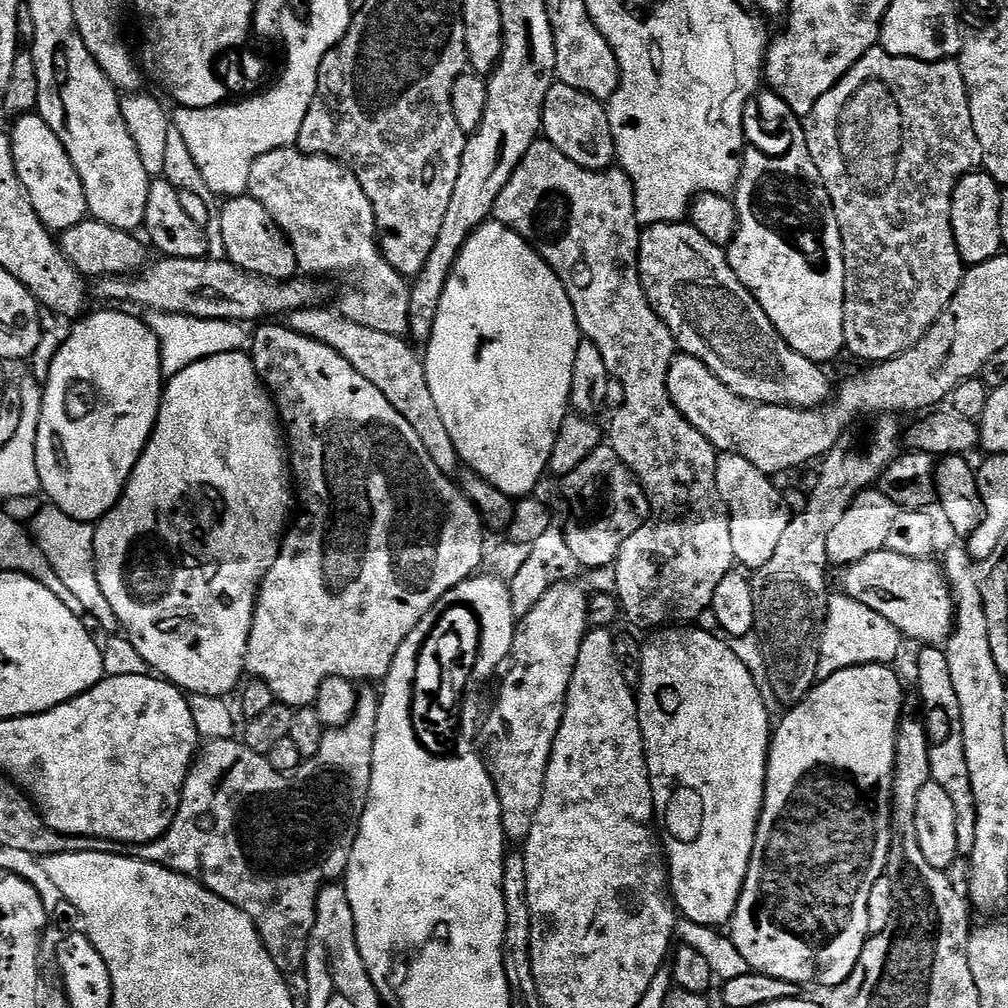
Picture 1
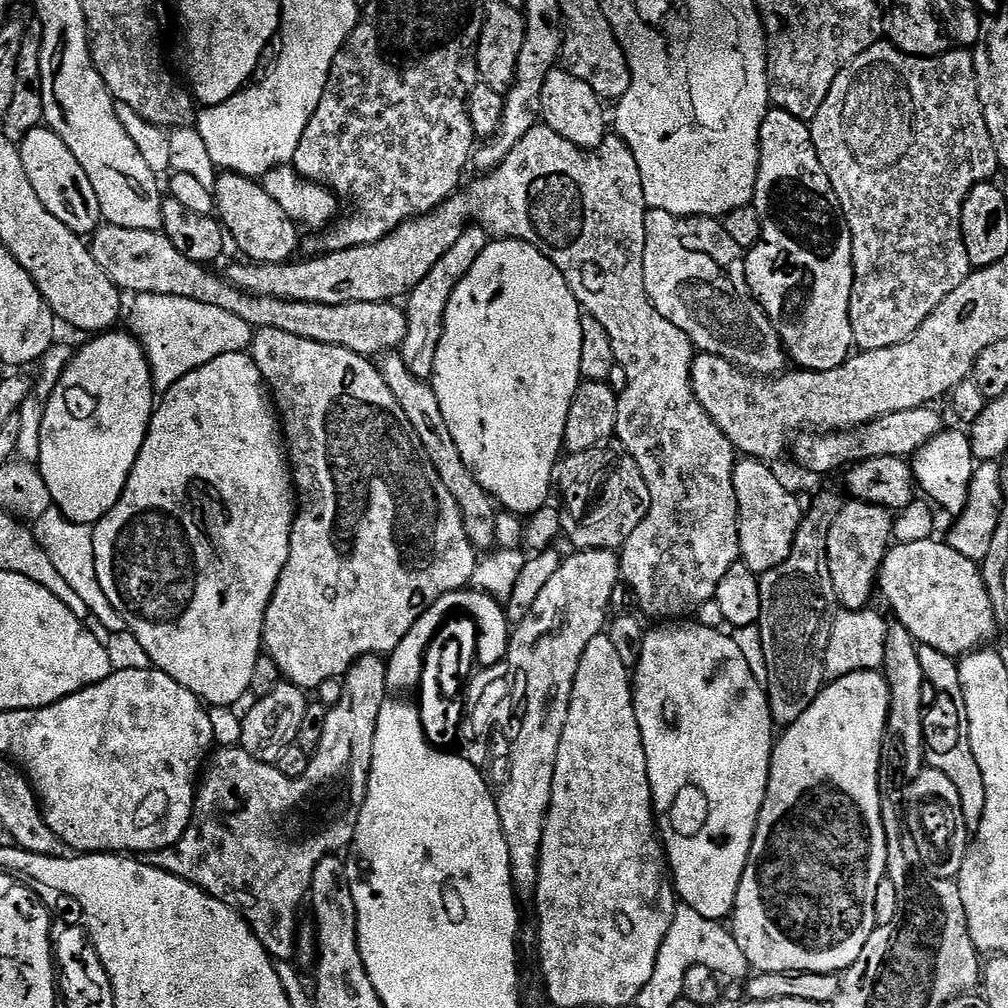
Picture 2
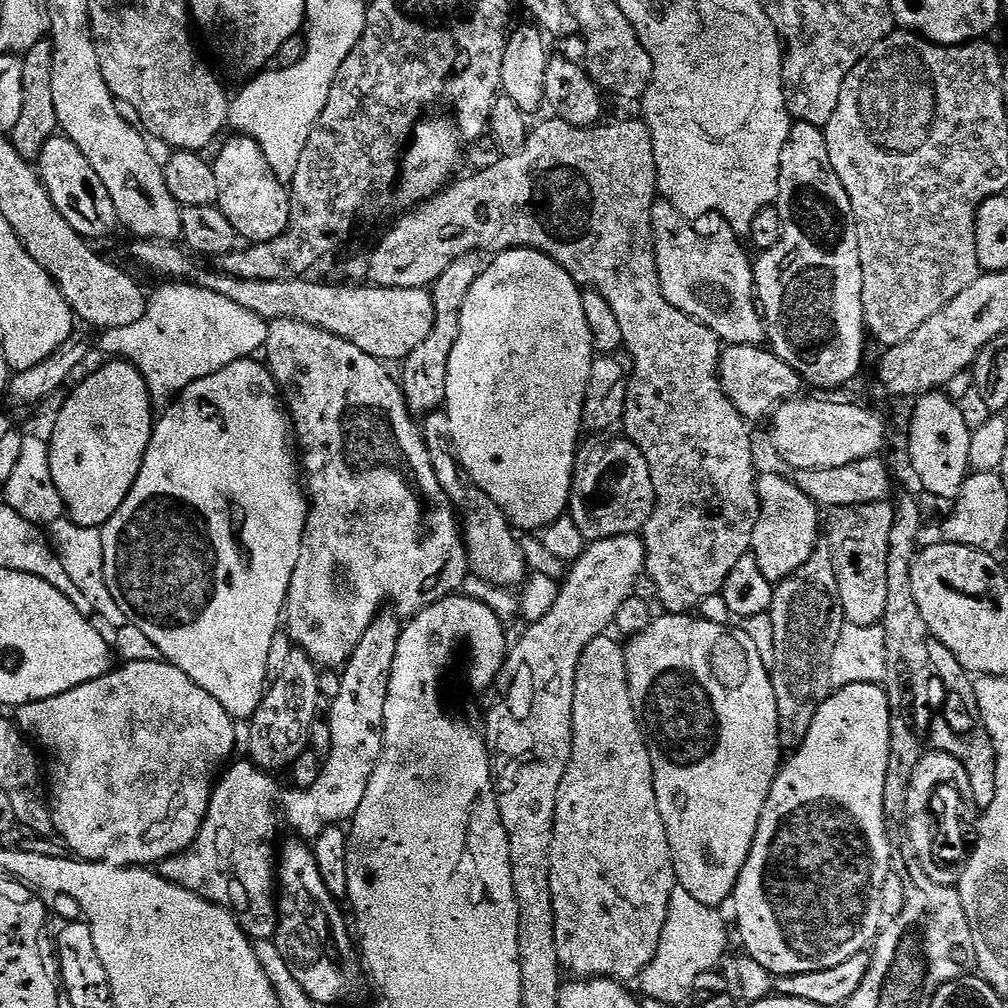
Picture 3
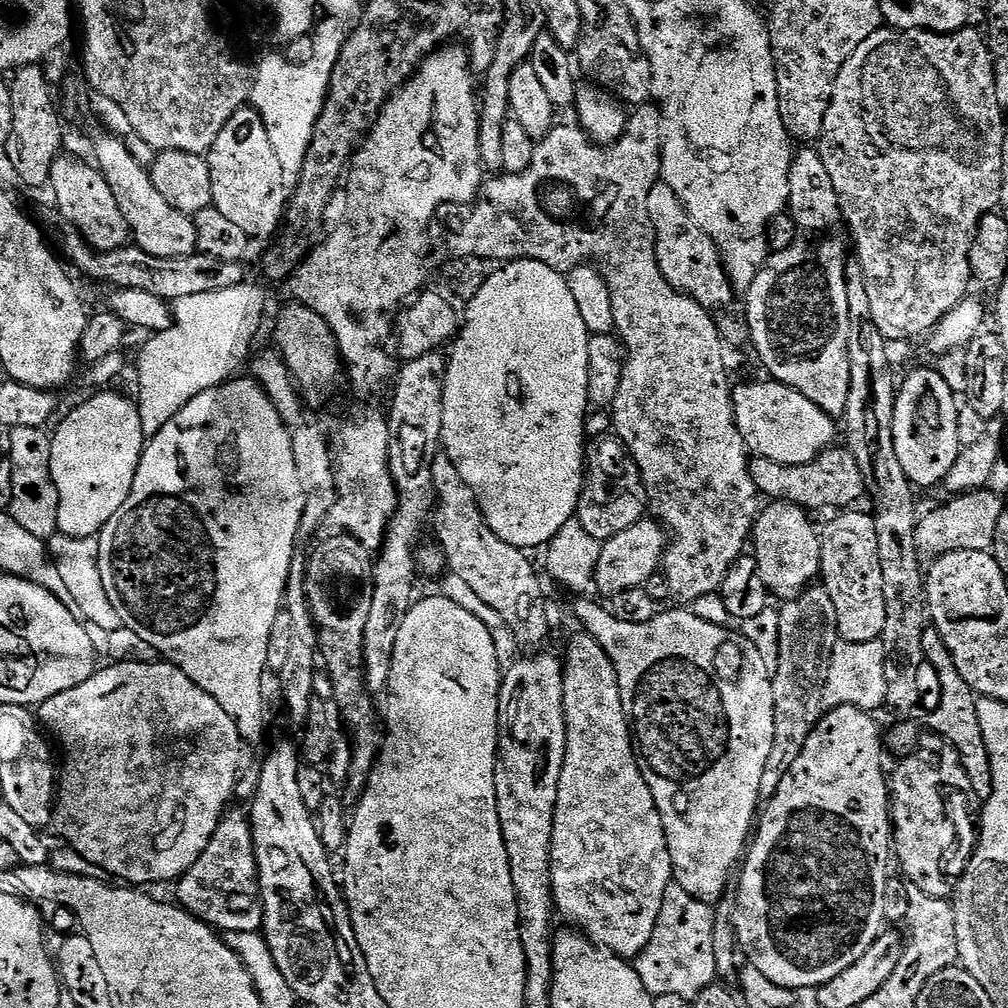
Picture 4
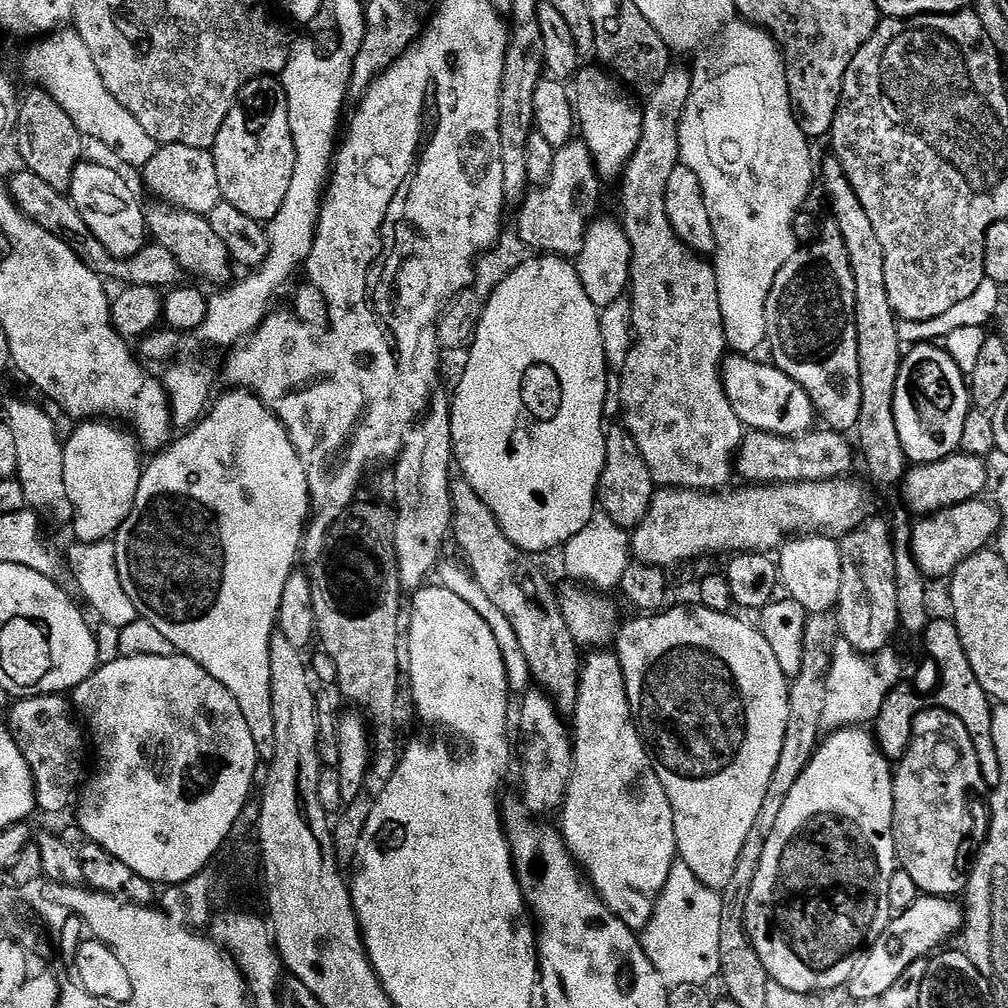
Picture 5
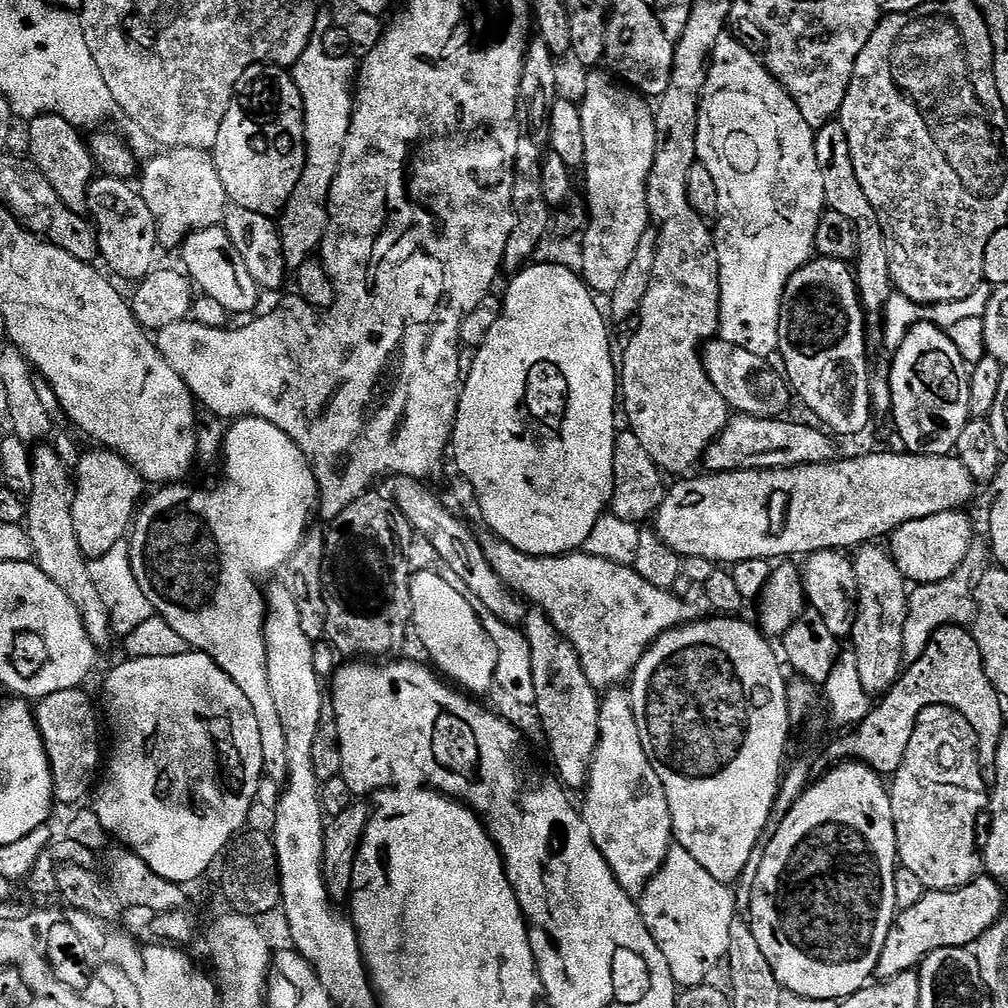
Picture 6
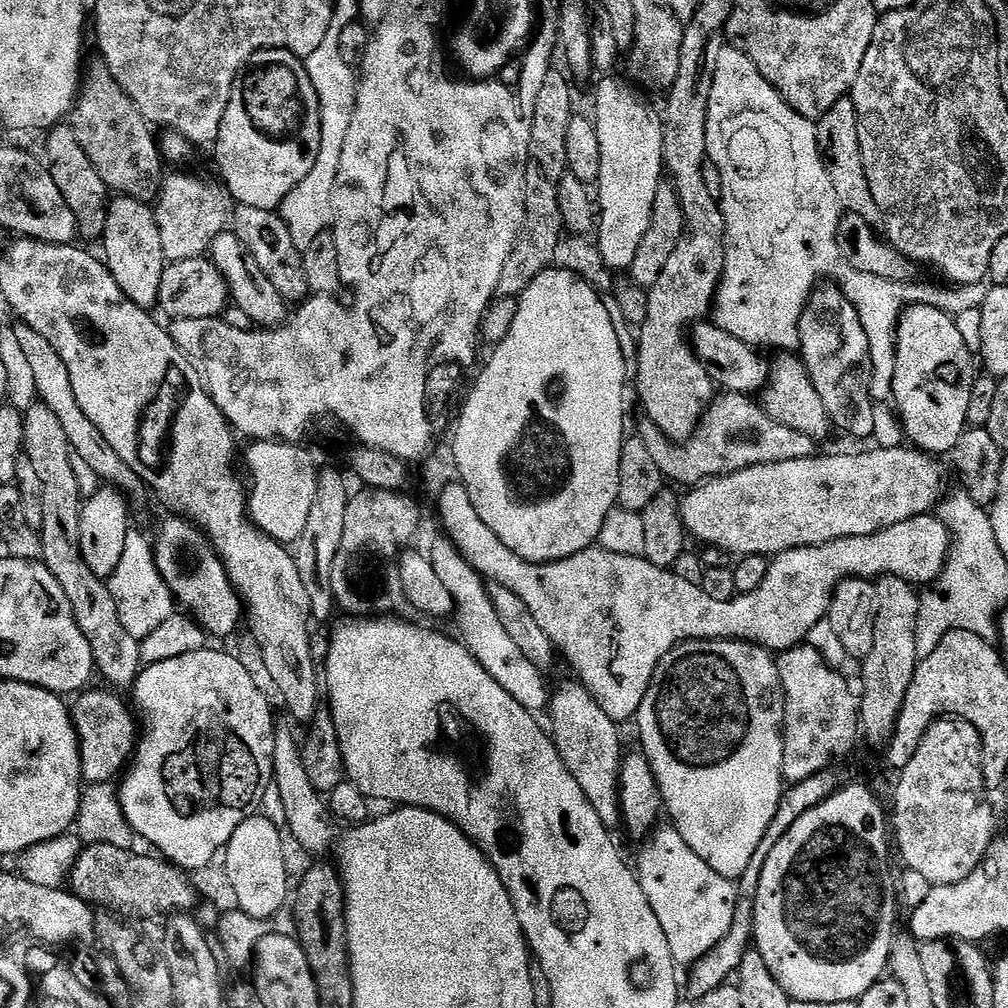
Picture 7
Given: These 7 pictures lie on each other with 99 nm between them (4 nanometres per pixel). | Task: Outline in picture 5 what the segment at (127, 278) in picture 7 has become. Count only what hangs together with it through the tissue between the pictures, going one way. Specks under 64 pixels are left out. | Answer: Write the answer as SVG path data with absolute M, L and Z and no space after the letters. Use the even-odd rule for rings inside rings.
M82 162L74 170L70 189L72 205L78 210L82 222L90 226L90 234L117 260L138 254L149 243L148 223L144 217L145 205L136 201L132 188L112 168L104 164Z

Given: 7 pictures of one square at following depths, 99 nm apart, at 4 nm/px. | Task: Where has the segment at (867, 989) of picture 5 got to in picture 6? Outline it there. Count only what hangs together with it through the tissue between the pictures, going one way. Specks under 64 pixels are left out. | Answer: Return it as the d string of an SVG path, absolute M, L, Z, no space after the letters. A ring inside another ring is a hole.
M987 874L977 875L966 886L953 888L951 892L925 891L917 904L910 905L905 912L903 909L893 922L886 946L882 946L879 975L887 978L919 969L924 957L934 950L975 945L980 936L1005 915L1004 892L1005 889Z

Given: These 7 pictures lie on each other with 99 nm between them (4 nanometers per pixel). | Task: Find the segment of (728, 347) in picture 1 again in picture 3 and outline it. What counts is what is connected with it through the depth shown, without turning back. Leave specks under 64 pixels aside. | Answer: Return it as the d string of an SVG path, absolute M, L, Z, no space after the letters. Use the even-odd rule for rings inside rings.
M663 198L657 199L652 205L651 228L660 289L666 302L711 330L717 340L725 345L763 345L766 340L766 325L754 295L754 264L751 259L744 259L744 250L736 237L737 229L715 214L695 218L683 216L673 204Z

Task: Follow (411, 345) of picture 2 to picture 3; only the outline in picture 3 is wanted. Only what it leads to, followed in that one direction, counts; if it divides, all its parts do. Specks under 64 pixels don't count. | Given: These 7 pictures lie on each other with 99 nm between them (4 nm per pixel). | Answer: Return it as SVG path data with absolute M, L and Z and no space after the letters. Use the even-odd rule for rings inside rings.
M467 252L462 258L454 258L454 262L450 262L450 266L446 266L446 270L442 270L442 274L430 285L434 304L434 324L426 342L422 342L418 350L414 350L404 359L404 373L399 373L398 376L398 383L404 393L404 401L408 404L409 412L427 414L437 411L443 405L446 398L446 370L450 362L450 350L454 350L454 342L458 340L462 302L466 302L470 286L474 286L485 267L481 253Z

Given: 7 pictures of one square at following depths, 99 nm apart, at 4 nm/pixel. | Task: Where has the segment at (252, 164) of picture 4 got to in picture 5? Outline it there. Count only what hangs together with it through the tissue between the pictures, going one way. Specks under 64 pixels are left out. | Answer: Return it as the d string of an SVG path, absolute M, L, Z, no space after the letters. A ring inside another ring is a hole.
M261 76L252 80L240 92L240 101L230 110L216 143L210 149L218 170L218 186L223 203L234 206L246 218L261 222L272 220L294 178L296 147L290 130L287 96L279 79Z

